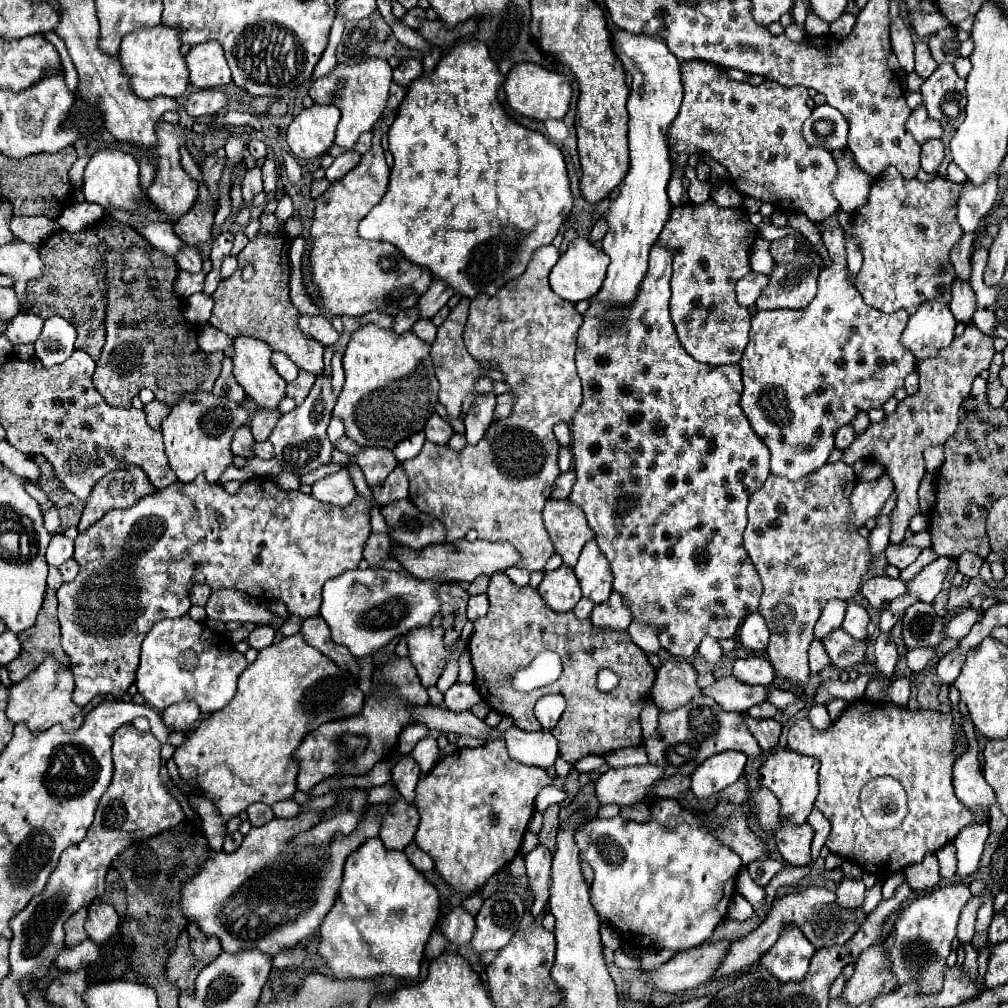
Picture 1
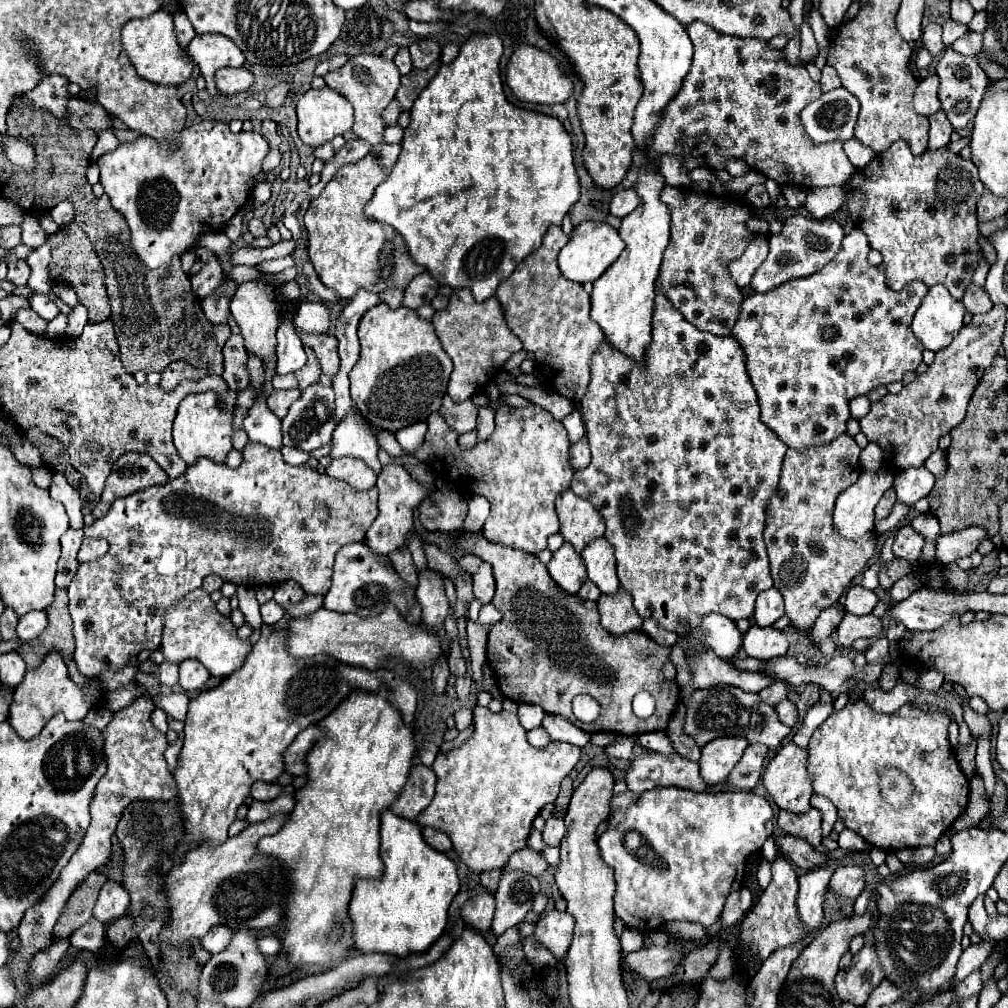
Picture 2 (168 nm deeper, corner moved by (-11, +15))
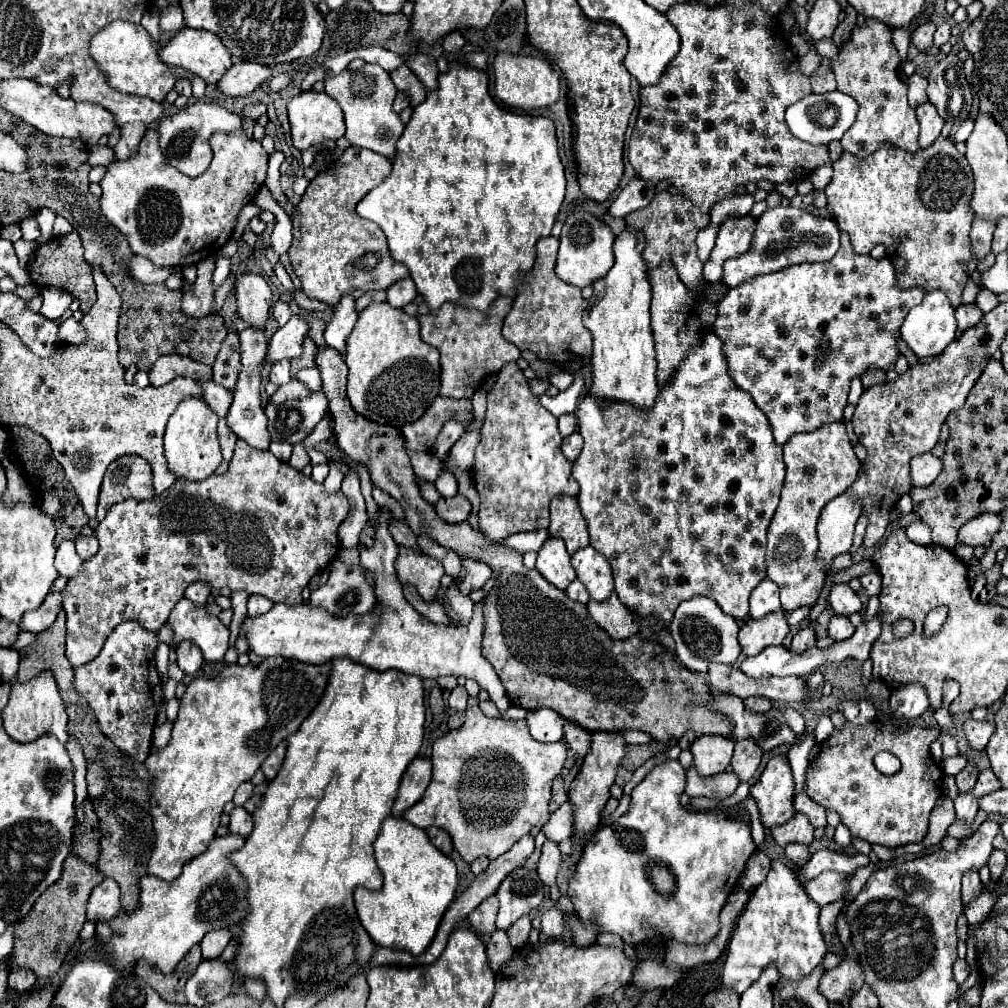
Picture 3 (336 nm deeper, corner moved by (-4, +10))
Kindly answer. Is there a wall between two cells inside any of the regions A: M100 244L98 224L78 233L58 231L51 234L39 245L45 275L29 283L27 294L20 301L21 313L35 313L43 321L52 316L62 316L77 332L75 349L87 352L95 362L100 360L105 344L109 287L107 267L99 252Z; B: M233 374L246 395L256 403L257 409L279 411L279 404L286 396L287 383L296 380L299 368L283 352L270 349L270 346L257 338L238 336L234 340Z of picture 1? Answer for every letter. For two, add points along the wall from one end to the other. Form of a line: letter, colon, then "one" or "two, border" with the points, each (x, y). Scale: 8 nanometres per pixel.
A: one
B: two, border (272, 350), (270, 363), (287, 382)

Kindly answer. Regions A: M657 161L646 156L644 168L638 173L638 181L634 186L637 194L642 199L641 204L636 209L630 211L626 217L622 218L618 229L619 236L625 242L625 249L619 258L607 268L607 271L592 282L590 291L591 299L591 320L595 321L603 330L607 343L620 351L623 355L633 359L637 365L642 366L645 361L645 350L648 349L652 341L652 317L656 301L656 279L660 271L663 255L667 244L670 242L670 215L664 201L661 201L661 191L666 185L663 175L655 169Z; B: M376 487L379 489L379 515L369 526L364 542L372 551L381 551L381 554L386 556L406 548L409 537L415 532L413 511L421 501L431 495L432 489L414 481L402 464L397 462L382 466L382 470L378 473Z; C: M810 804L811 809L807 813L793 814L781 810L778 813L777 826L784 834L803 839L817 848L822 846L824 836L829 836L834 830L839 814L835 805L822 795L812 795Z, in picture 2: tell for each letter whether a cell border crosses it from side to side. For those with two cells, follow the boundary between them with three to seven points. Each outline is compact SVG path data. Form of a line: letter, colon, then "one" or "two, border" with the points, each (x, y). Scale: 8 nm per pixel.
A: one
B: one
C: two, border (811, 808), (816, 808), (821, 813), (821, 833), (823, 836)

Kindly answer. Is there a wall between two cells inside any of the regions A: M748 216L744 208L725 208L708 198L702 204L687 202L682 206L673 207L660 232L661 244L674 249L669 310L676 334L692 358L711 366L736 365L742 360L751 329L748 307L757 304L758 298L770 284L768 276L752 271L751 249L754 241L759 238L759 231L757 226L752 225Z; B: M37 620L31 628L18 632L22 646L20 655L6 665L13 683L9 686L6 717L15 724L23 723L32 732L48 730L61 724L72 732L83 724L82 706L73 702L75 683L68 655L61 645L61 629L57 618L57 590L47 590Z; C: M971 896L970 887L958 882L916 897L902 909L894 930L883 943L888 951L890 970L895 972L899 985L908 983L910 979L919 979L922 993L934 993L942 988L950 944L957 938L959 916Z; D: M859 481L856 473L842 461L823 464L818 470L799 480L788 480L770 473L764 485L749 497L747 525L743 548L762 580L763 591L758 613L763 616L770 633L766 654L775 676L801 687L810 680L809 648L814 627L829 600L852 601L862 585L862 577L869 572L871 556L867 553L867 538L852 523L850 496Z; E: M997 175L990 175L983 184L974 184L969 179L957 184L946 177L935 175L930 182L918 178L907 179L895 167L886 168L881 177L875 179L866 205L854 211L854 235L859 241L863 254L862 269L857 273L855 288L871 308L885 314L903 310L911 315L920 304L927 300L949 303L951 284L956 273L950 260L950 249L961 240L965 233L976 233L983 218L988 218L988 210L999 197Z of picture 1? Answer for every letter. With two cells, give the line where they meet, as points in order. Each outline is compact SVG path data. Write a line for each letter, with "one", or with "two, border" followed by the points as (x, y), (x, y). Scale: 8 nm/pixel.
A: two, border (753, 271), (744, 275), (736, 283), (735, 287), (737, 301), (747, 307)
B: two, border (68, 665), (58, 661), (52, 654), (48, 654), (25, 677), (13, 683)
C: one
D: one
E: two, border (961, 184), (956, 200), (956, 219), (964, 233)

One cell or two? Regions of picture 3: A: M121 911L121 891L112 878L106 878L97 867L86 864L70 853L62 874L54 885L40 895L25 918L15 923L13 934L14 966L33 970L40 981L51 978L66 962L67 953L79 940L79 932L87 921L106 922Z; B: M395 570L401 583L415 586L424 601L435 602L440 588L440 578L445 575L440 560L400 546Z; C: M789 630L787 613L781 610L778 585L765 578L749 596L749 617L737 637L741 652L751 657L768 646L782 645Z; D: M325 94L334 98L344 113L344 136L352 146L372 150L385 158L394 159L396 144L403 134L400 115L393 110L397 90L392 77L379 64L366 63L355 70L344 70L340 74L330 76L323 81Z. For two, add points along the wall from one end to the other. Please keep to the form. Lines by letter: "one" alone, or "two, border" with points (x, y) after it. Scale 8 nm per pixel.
A: two, border (104, 876), (87, 900), (87, 920)
B: one
C: two, border (780, 610), (767, 613), (757, 619), (748, 618)
D: one

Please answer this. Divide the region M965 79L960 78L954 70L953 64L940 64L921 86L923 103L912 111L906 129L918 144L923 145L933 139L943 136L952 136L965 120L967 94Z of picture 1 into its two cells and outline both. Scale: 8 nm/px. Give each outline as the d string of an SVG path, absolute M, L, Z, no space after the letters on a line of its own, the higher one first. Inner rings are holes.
M940 64L921 86L923 106L941 124L944 136L952 136L965 120L965 86L953 64Z
M923 103L910 114L906 122L906 129L921 145L933 139L941 139L944 136L941 124L938 120L930 118Z

